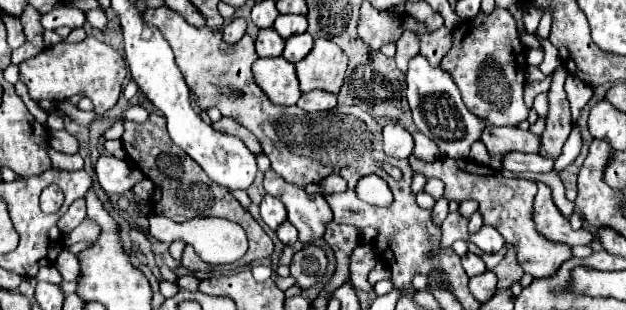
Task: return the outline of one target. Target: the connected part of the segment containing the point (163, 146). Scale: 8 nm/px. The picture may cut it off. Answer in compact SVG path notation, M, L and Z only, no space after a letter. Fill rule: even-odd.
M149 114L149 118L143 124L137 122L125 122L125 134L123 134L123 148L129 158L135 160L135 164L143 170L143 174L163 190L163 200L155 204L155 210L165 218L171 218L173 222L187 222L197 216L215 216L215 218L227 218L233 222L239 222L249 238L249 250L247 254L235 262L233 266L245 266L249 262L262 260L269 257L274 245L271 238L257 224L257 220L233 198L233 194L219 186L217 182L211 182L211 178L195 164L179 146L173 144L165 130L165 118L161 114ZM163 208L163 210L161 210Z

